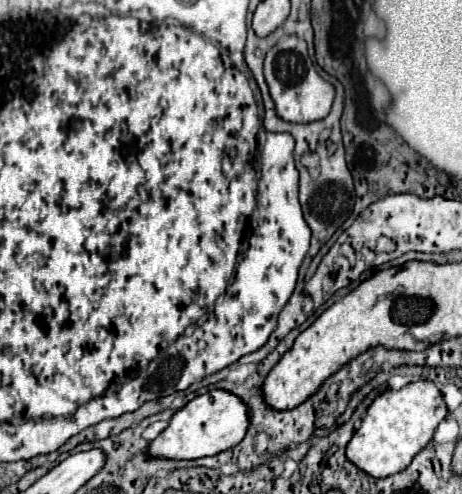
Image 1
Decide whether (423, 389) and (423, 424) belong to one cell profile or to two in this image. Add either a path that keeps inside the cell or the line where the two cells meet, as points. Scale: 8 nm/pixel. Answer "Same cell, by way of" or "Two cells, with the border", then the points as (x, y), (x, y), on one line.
Same cell, by way of (427, 407)

